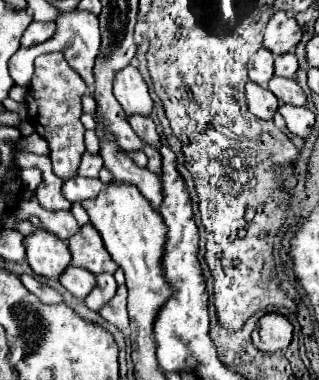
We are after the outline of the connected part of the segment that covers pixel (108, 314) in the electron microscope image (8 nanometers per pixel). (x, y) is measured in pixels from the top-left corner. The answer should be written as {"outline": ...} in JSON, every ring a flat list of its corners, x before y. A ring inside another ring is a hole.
{"outline":[[119,285,116,296,110,300,110,304,106,304,100,310,100,316,104,320,108,320,110,324,114,324,120,332,124,332,126,326,128,326,127,296,128,291,126,285]]}

